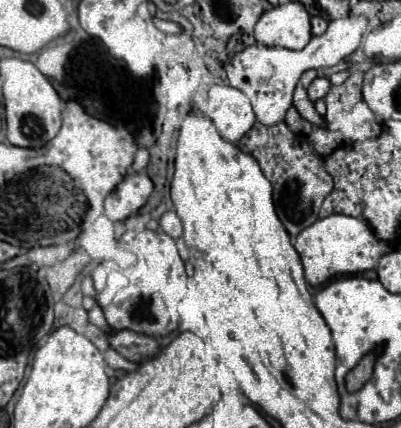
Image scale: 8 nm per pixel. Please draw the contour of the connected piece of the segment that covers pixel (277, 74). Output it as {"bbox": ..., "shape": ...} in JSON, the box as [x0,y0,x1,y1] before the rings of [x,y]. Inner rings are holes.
{"bbox":[226,17,366,125],"shape":[[[342,17],[328,23],[326,33],[312,37],[310,43],[302,51],[290,51],[282,47],[266,47],[266,45],[252,45],[244,51],[236,53],[232,61],[226,65],[228,83],[240,91],[244,91],[254,107],[256,119],[264,125],[276,125],[284,121],[288,107],[292,105],[292,93],[300,79],[300,75],[308,69],[322,69],[334,67],[346,61],[362,41],[362,33],[366,29],[364,17]]]}

